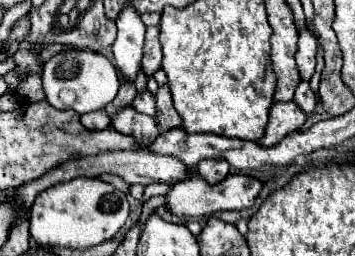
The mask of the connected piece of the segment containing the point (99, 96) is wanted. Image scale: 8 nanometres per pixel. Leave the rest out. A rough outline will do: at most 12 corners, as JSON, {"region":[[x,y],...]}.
{"region":[[89,49],[43,63],[55,109],[91,113],[119,91],[115,65]]}

